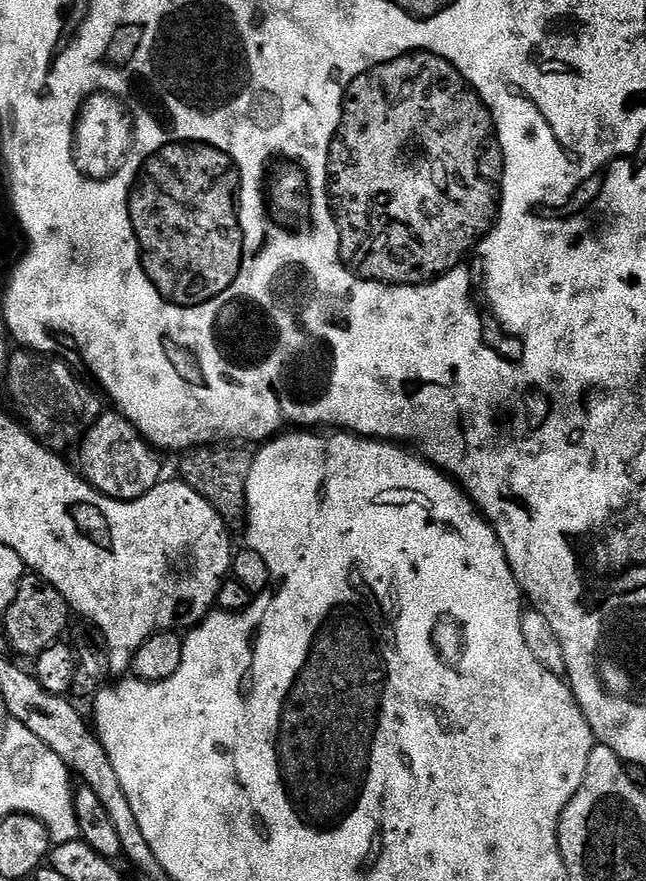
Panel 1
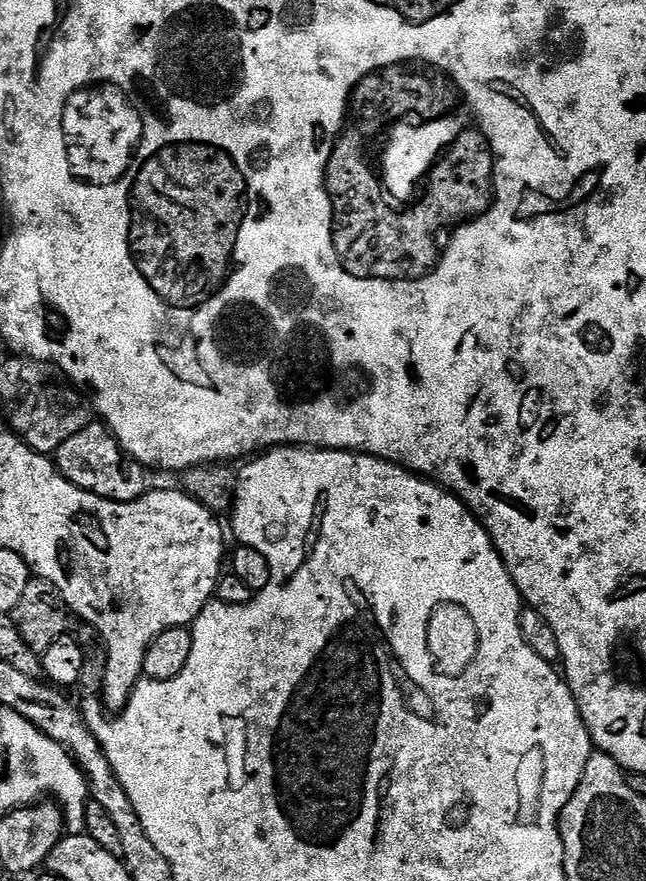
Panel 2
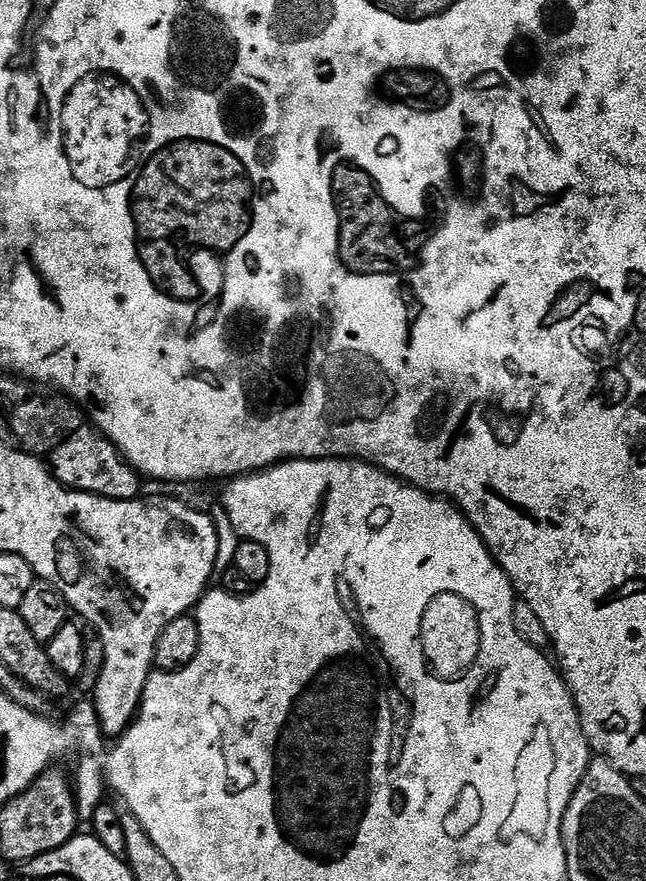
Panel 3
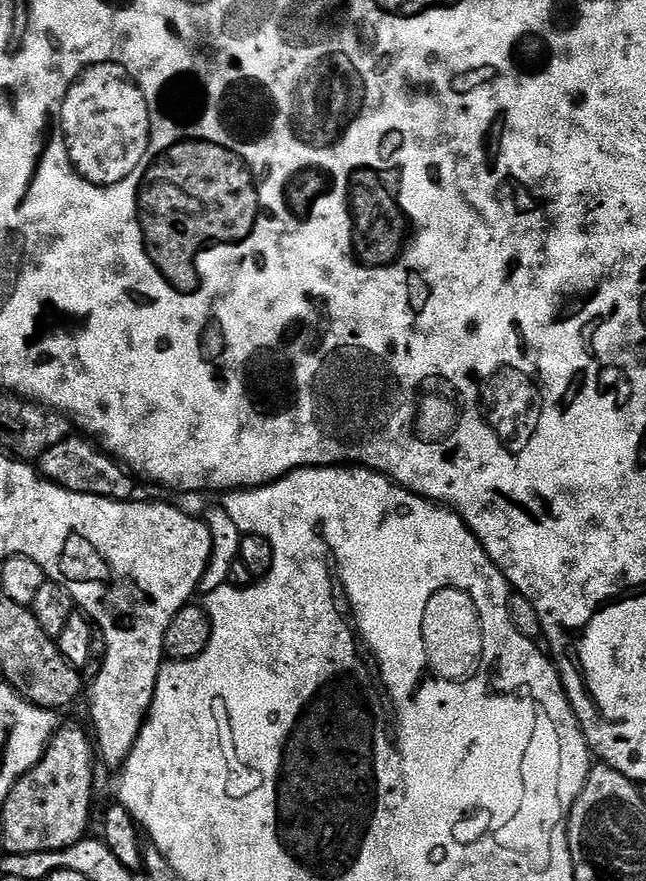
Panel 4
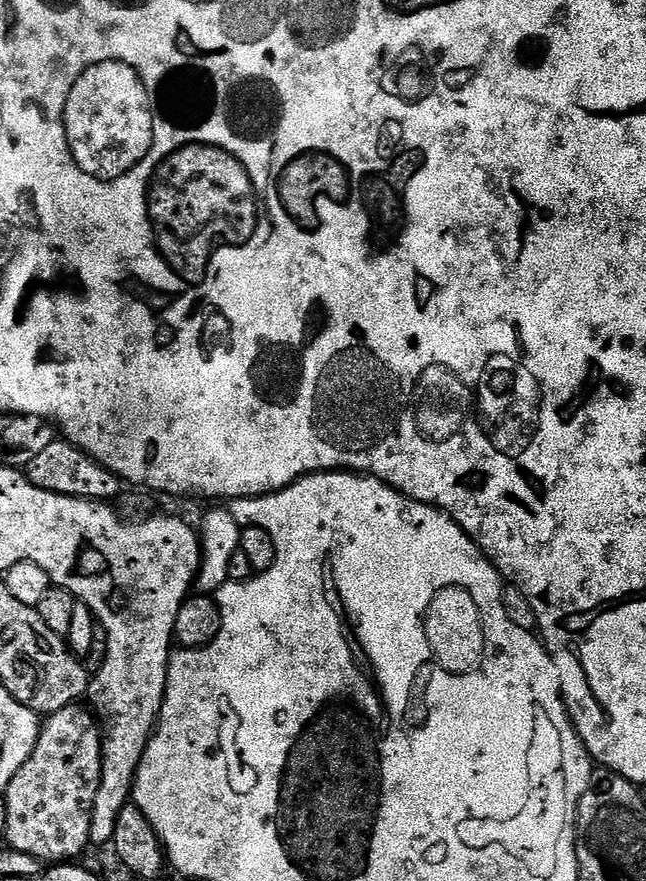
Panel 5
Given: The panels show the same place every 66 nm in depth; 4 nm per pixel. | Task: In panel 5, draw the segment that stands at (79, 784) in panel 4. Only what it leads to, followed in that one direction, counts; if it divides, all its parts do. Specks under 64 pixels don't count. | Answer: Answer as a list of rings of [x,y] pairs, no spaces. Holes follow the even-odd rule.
[[[73,706],[51,713],[43,721],[40,737],[28,761],[14,774],[2,799],[6,802],[6,834],[3,839],[7,847],[22,854],[30,854],[41,862],[72,862],[90,844],[90,818],[94,810],[94,798],[100,785],[102,758],[100,746],[102,729],[87,707]]]

